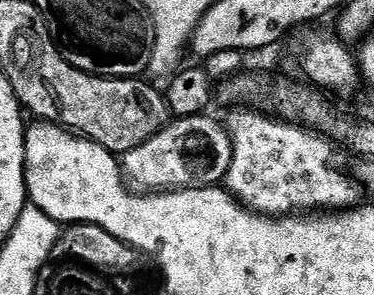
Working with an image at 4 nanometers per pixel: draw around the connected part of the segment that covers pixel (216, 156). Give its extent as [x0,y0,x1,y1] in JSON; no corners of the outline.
[120,114,233,194]

